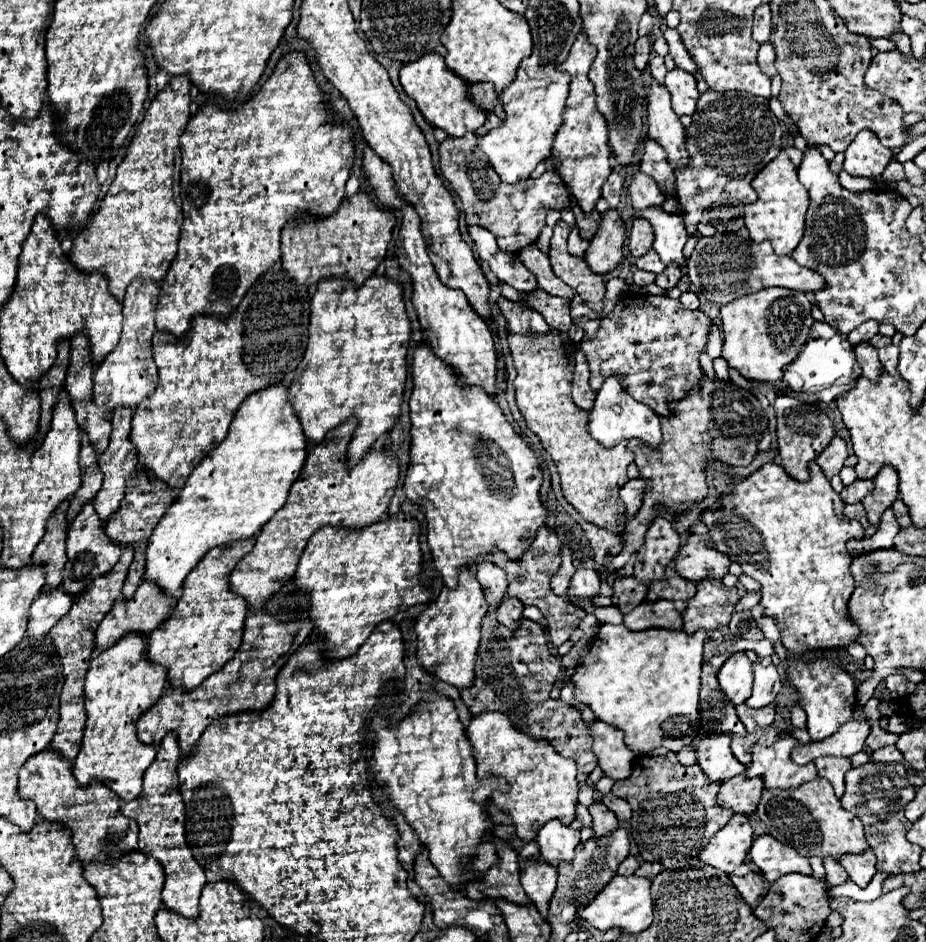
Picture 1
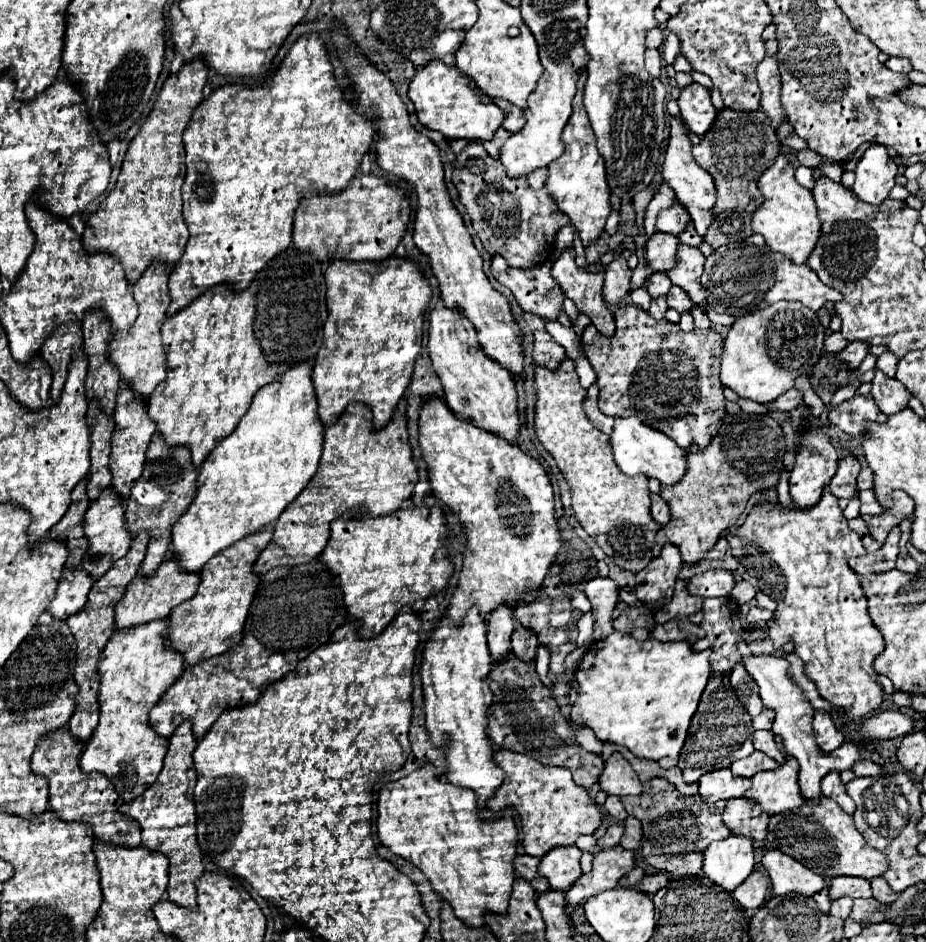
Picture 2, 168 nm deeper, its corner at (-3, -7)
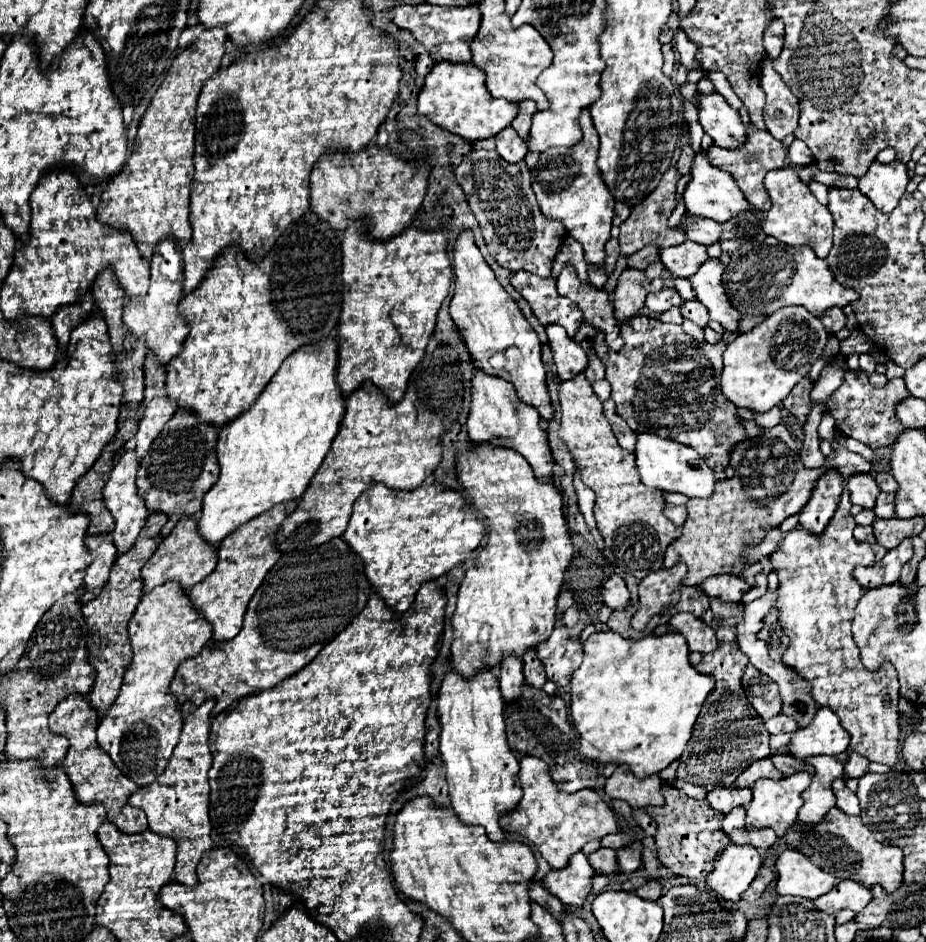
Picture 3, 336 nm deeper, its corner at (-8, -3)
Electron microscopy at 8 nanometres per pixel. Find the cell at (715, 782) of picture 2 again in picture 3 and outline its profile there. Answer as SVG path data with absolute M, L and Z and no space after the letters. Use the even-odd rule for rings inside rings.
M715 787L713 791L707 793L709 805L713 809L721 811L721 813L727 813L727 811L731 811L737 805L747 805L749 799L751 799L751 789L749 787L743 787L743 789L737 789L737 787Z

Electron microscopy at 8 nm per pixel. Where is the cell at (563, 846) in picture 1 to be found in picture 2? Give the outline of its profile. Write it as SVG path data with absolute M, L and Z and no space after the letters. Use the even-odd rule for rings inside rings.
M556 847L544 859L540 859L538 875L546 877L552 891L566 893L568 887L582 875L580 869L580 855L578 847Z

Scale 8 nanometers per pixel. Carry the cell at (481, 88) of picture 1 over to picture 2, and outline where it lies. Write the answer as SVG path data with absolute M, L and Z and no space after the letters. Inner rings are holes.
M494 99L494 103L498 107L502 107L506 111L506 121L504 121L504 129L510 131L510 133L516 133L524 127L524 113L520 107L504 101L504 99Z

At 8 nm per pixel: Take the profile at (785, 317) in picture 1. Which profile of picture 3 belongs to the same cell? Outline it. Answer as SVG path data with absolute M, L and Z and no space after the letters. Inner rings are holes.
M781 307L779 311L767 315L759 325L747 333L739 333L723 353L723 373L721 373L721 391L737 407L749 407L753 411L769 411L779 405L789 391L811 371L811 365L823 355L829 333L825 331L821 319L809 315L805 307Z

